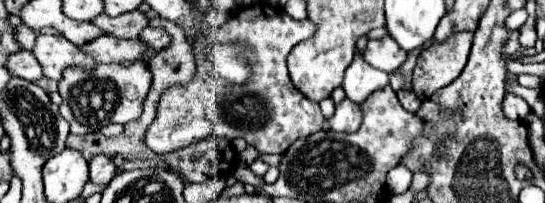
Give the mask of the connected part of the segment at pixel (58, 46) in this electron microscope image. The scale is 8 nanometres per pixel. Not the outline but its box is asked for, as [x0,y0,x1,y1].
[33,35,95,81]

